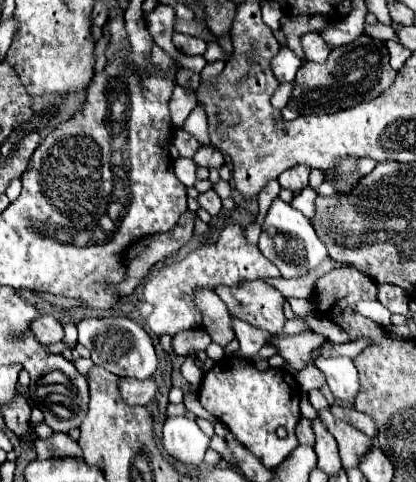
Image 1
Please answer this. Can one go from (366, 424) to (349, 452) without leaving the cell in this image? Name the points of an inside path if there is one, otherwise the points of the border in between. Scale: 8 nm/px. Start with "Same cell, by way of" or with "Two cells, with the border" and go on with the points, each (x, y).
Two cells, with the border (329, 407), (332, 409), (333, 416), (346, 420), (357, 430), (369, 436), (370, 439), (374, 439)

